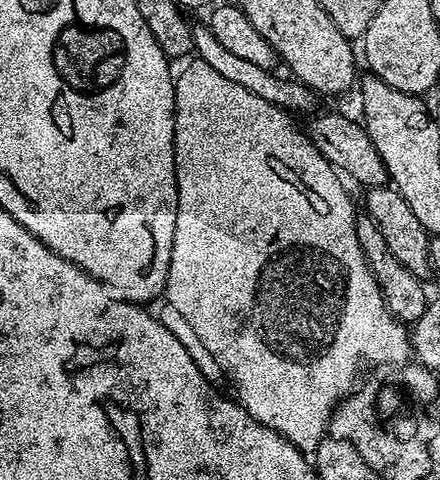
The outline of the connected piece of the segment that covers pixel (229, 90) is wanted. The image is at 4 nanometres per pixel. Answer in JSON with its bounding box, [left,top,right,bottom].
[163,58,410,454]

